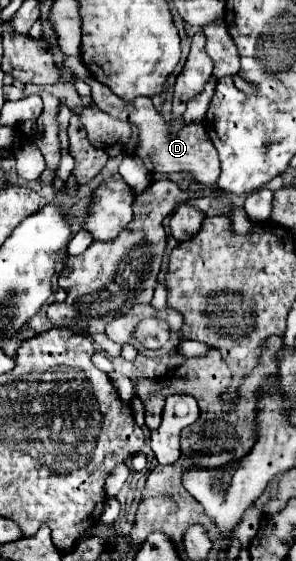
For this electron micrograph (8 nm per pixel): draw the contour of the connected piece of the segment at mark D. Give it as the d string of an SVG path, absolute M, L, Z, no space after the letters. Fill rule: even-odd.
M65 57L63 69L69 69L71 79L73 81L85 81L91 87L91 99L93 103L109 113L115 119L125 119L131 125L137 127L137 145L135 145L135 155L145 163L145 167L151 173L185 173L189 179L201 183L201 185L215 185L217 177L219 177L219 155L217 149L213 147L213 143L209 141L207 133L203 127L199 125L169 125L153 107L149 97L137 97L135 101L121 101L119 97L113 97L113 93L109 93L109 89L105 89L105 85L101 85L99 81L93 81L93 77L89 77L89 71L85 69L85 65L81 65L79 57Z

